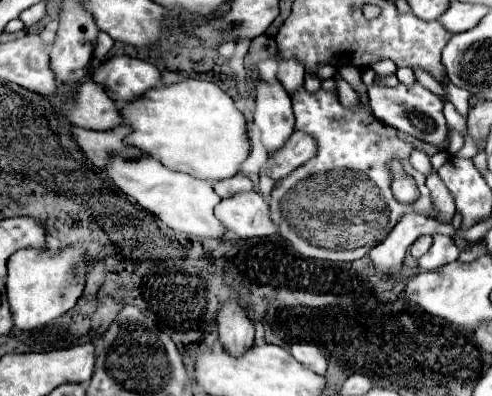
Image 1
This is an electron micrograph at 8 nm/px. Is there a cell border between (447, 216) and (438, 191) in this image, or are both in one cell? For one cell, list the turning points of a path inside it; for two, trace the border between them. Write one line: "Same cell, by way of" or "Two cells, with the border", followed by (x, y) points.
Same cell, by way of (441, 203)

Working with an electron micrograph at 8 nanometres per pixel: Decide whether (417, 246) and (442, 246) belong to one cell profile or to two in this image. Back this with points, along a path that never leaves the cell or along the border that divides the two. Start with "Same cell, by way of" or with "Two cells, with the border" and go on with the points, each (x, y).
Two cells, with the border (417, 260), (421, 256), (426, 254), (431, 248), (433, 243), (432, 236)

